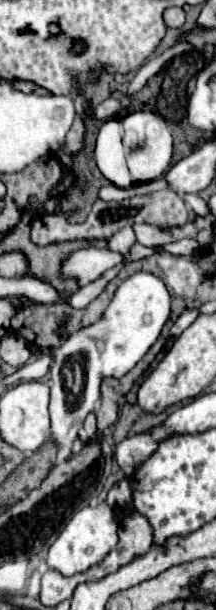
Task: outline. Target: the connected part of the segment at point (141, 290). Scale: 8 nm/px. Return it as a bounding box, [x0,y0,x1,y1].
[50,271,170,449]

